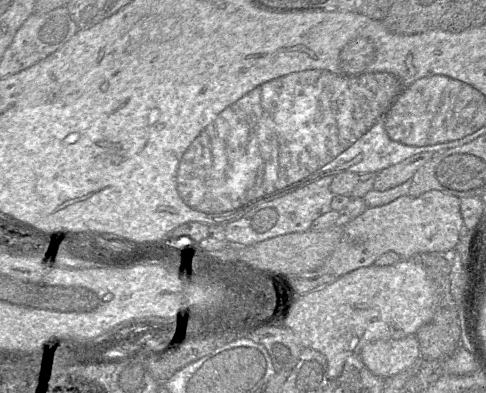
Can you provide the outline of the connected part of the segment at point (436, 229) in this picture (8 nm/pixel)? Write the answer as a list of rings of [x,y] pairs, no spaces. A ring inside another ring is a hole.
[[[431,190],[418,197],[401,196],[394,201],[377,207],[368,207],[361,215],[343,224],[343,236],[333,253],[318,269],[340,277],[356,269],[371,266],[384,253],[393,251],[401,259],[410,259],[419,253],[451,253],[463,236],[463,218],[459,197],[442,191]]]

